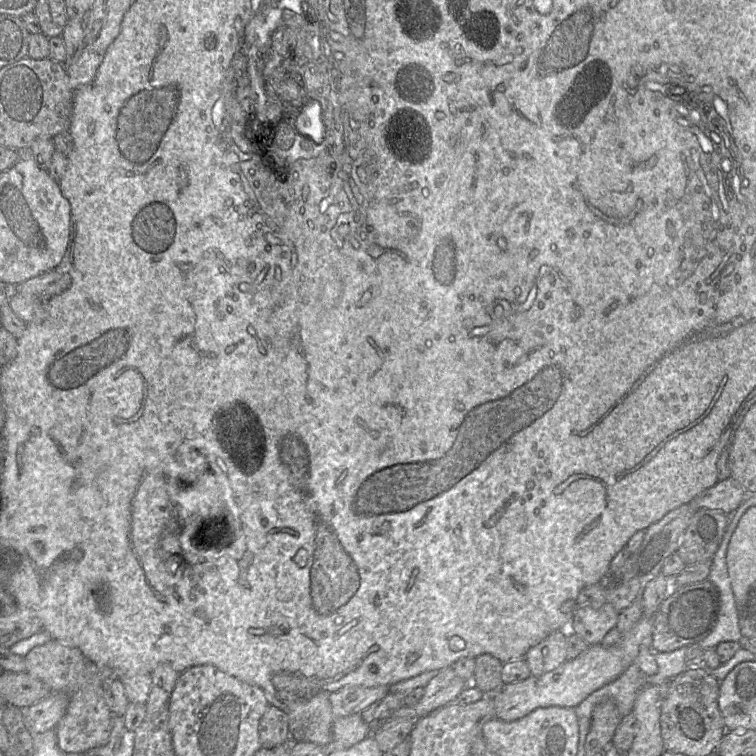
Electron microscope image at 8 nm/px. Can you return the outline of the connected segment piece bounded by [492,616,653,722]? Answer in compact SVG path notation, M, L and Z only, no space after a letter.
M642 616L632 628L621 635L617 644L603 646L589 645L588 648L573 660L566 660L560 666L540 676L529 676L513 684L502 684L492 694L495 718L511 722L518 720L537 708L550 706L578 706L588 695L618 678L634 663L641 647L651 647L653 617Z

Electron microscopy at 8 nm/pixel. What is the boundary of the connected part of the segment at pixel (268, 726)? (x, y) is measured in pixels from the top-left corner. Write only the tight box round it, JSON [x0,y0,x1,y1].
[258,705,290,748]

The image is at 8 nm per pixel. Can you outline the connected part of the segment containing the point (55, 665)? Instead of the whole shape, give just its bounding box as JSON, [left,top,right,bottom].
[24,640,112,753]

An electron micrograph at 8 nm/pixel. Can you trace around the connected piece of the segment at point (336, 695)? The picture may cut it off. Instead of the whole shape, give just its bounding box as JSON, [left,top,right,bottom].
[329,686,389,718]

